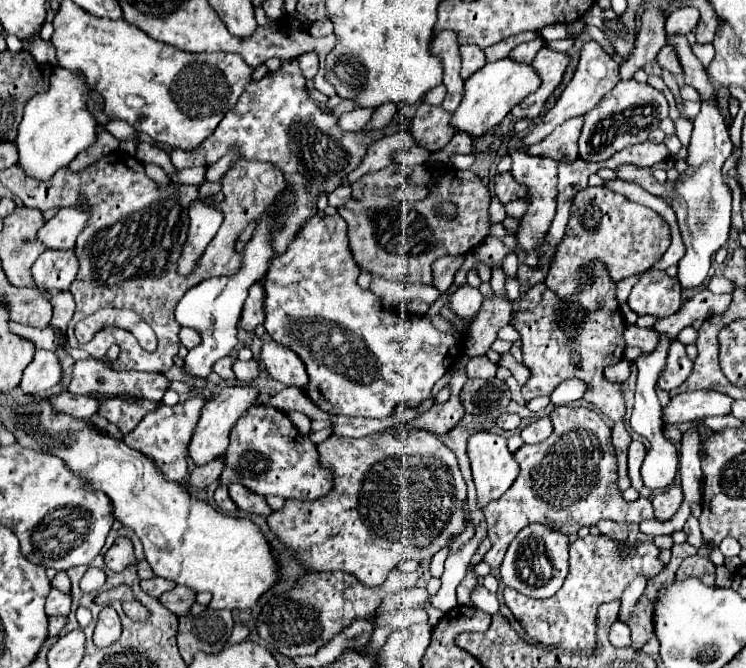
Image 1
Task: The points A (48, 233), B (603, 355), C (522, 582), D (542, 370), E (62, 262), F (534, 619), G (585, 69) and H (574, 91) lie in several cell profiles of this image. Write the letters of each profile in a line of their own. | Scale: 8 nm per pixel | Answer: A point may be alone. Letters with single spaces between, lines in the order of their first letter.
A
B D
C
E
F
G H

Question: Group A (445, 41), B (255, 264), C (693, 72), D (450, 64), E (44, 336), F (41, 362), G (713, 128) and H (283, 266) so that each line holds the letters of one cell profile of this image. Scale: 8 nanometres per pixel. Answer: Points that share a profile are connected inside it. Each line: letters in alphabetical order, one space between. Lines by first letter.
A D
B
C
E
F
G
H

